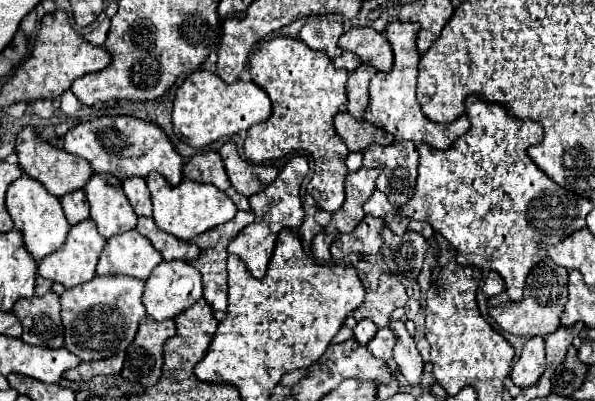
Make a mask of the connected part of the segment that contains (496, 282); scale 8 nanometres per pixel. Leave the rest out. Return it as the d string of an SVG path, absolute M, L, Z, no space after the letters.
M495 270L487 272L485 284L483 284L483 292L485 292L487 296L497 296L497 294L501 294L503 290L505 290L505 282L503 282L503 278L499 276L499 272L495 272Z

